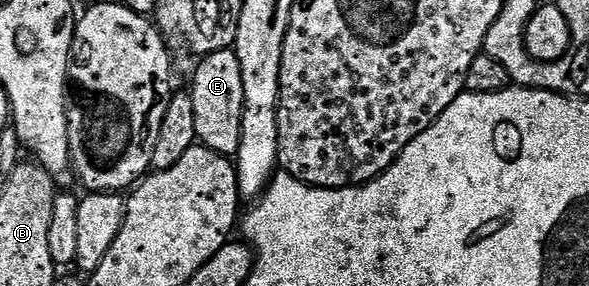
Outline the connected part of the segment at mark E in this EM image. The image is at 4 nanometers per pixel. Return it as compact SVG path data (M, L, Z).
M224 48L212 52L210 56L200 61L201 65L193 72L193 88L191 95L195 106L195 130L197 139L202 145L215 150L221 156L236 157L241 141L241 127L243 126L243 110L245 109L245 91L243 90L243 70L239 66L236 51Z

